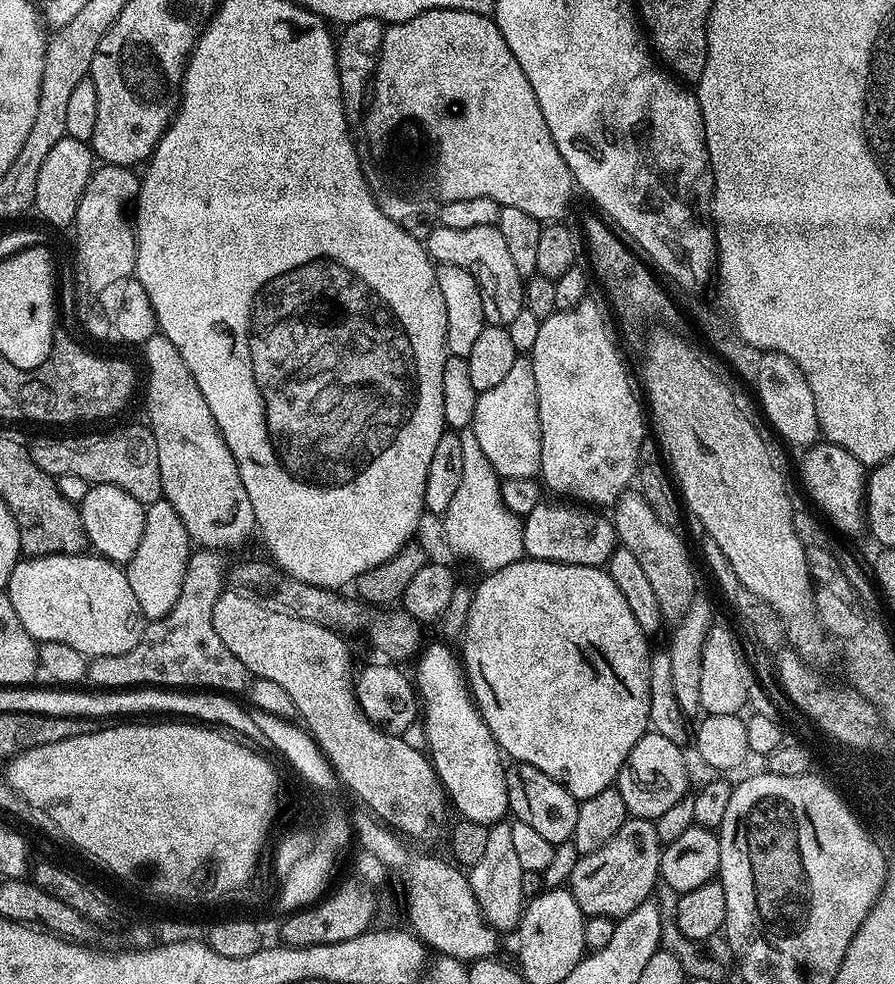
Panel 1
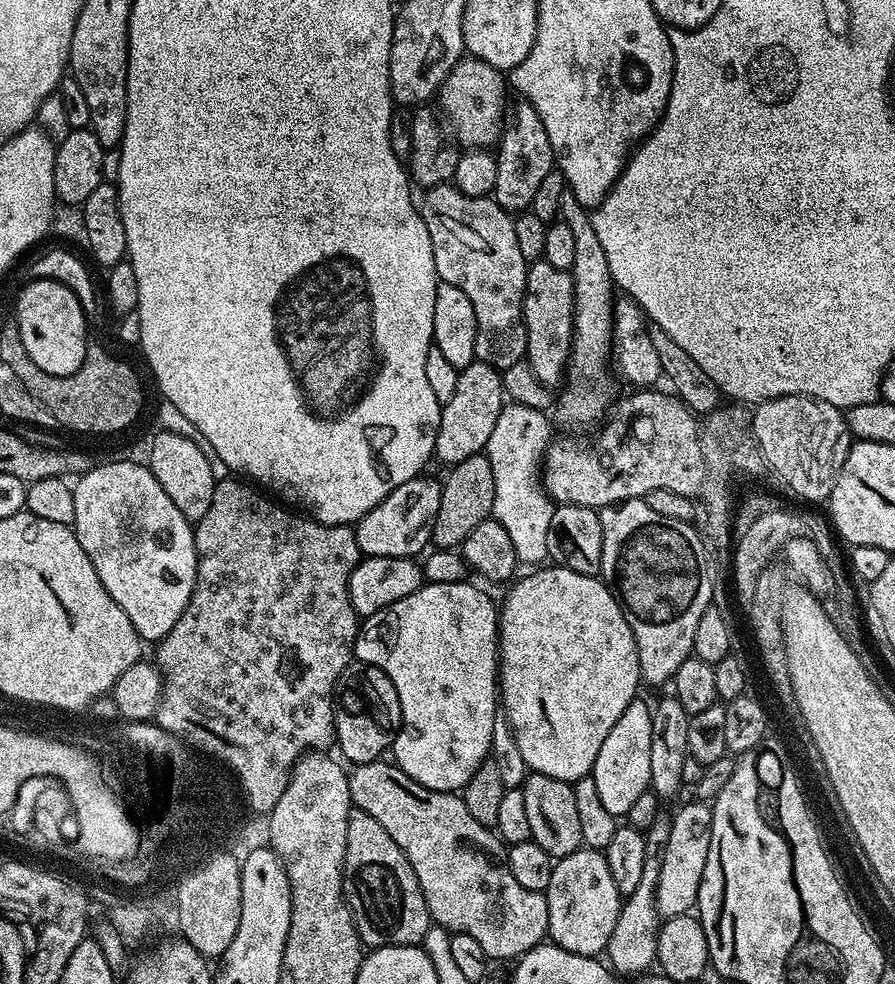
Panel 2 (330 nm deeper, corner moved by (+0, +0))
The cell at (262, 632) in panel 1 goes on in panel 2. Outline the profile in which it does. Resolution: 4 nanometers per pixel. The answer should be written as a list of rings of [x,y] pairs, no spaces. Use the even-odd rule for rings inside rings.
[[[384,758],[371,760],[369,764],[355,765],[348,777],[348,785],[350,786],[350,798],[353,805],[359,811],[370,814],[370,818],[374,818],[374,822],[378,822],[378,826],[382,826],[382,830],[386,830],[386,834],[390,834],[390,838],[394,838],[396,845],[406,854],[406,858],[410,862],[410,866],[414,870],[414,874],[424,891],[424,897],[428,903],[428,913],[431,914],[433,921],[437,925],[441,924],[442,927],[449,928],[449,933],[452,934],[457,932],[470,934],[470,938],[474,938],[480,943],[482,950],[488,955],[489,961],[492,962],[496,962],[496,960],[515,961],[517,958],[526,955],[531,948],[545,943],[546,937],[550,932],[550,913],[548,911],[547,895],[542,892],[535,892],[534,890],[526,890],[519,884],[518,878],[514,878],[514,874],[508,869],[506,848],[499,835],[491,827],[480,825],[474,820],[473,815],[466,808],[463,795],[456,792],[435,792],[430,790],[426,786],[414,782],[414,778],[410,778],[402,769],[396,767],[395,763],[389,762]]]

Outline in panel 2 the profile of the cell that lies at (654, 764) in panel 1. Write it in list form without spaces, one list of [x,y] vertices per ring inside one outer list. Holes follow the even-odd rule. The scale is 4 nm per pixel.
[[[637,698],[630,702],[630,706],[626,708],[622,714],[622,718],[618,718],[618,722],[614,722],[613,729],[610,734],[606,734],[606,742],[602,744],[598,752],[598,758],[595,759],[590,773],[595,786],[598,789],[598,798],[602,801],[602,806],[609,810],[612,816],[617,818],[625,817],[634,804],[638,802],[638,798],[651,787],[651,768],[650,768],[650,747],[652,746],[652,708],[643,698]]]

